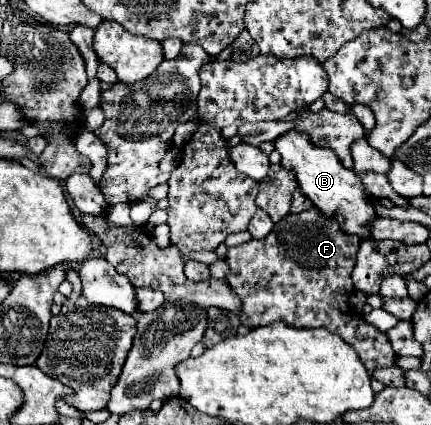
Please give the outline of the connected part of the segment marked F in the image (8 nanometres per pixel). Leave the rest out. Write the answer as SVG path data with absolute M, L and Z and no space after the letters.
M311 208L299 214L287 214L287 218L279 220L273 226L271 234L267 234L267 238L263 240L249 240L241 246L229 248L225 258L225 262L229 264L229 274L225 276L225 280L241 300L241 314L239 314L241 324L249 328L257 328L281 320L297 328L325 328L341 336L359 354L361 362L369 372L373 372L379 366L381 368L393 366L395 352L391 348L387 334L377 330L373 324L365 322L361 314L351 312L349 304L345 302L345 293L353 293L355 290L354 285L351 285L351 270L357 260L359 242L361 238L355 238L353 234L343 234L335 218L327 218L325 214L319 214L317 208Z

